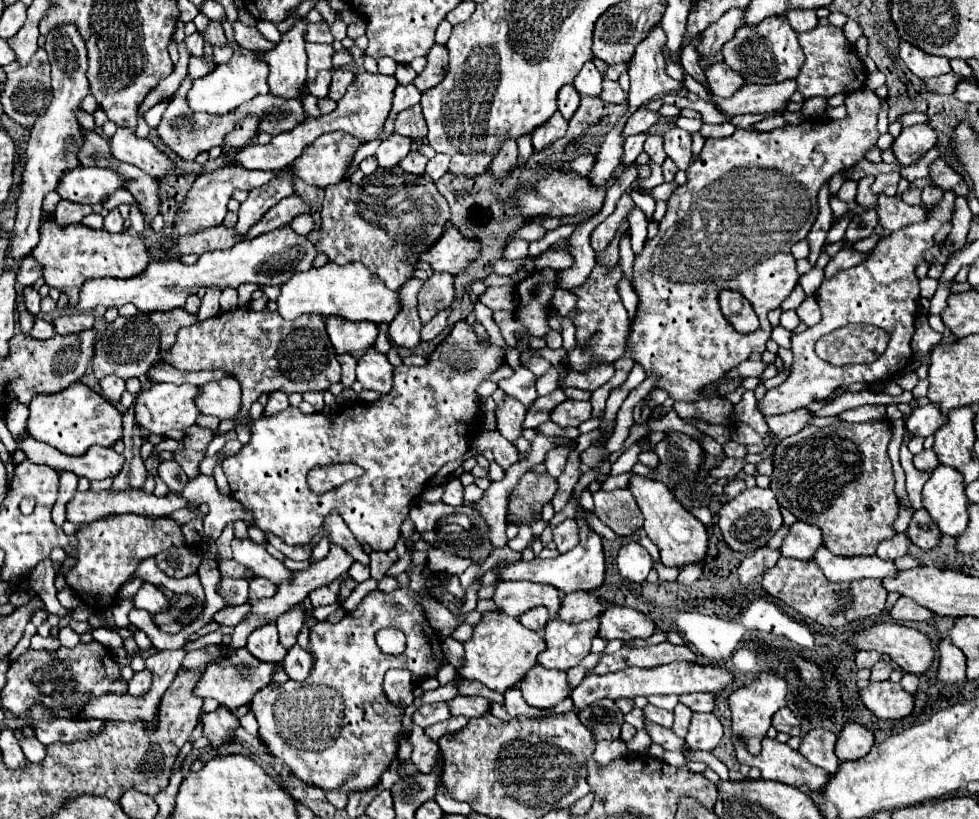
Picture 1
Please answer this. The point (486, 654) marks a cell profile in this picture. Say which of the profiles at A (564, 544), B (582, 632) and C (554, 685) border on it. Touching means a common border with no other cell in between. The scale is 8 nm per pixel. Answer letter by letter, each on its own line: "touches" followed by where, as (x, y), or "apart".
A: apart
B: touches (544, 650)
C: touches (526, 674)

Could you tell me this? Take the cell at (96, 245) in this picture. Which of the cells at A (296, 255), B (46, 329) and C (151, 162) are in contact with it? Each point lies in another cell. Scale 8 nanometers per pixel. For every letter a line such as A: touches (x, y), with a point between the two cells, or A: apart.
A: touches (108, 277)
B: apart
C: apart

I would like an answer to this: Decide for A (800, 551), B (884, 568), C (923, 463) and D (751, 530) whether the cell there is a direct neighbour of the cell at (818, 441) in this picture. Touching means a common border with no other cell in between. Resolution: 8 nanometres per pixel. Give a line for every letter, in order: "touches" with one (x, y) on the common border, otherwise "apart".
A: touches (816, 525)
B: touches (844, 554)
C: apart
D: touches (775, 497)

